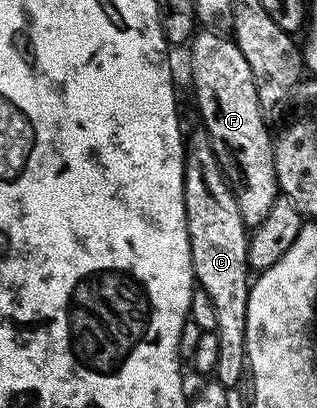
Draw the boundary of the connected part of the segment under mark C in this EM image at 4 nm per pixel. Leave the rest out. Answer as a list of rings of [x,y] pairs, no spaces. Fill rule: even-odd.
[[[197,129],[186,139],[184,160],[184,204],[186,225],[190,237],[192,274],[197,286],[208,294],[216,311],[218,359],[215,380],[229,391],[233,390],[246,371],[245,329],[249,305],[250,268],[248,265],[249,228],[244,226],[238,201],[228,178],[214,157],[208,132]]]

